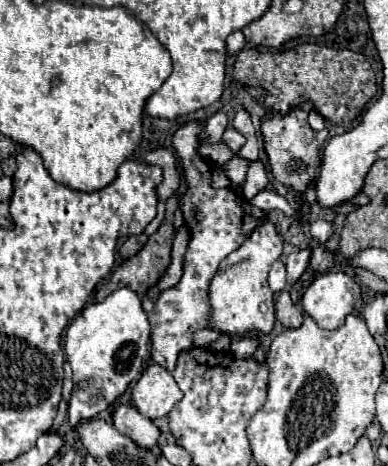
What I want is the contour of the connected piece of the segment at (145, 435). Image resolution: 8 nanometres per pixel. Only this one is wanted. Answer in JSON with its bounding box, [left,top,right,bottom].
[113,405,161,449]

